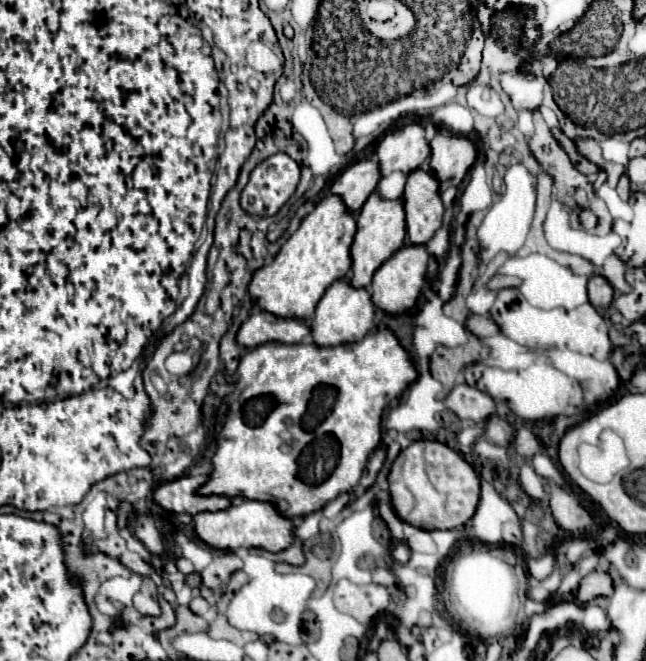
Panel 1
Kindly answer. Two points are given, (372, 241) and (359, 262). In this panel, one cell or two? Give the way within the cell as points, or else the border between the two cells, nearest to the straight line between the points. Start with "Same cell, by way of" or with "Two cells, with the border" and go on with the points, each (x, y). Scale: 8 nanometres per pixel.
Same cell, by way of (367, 252)

